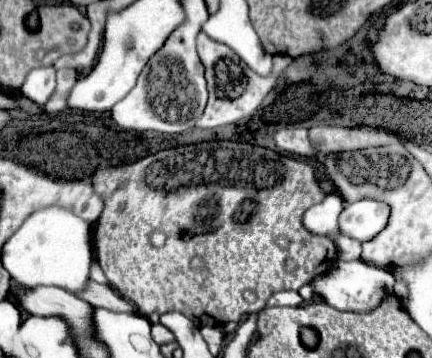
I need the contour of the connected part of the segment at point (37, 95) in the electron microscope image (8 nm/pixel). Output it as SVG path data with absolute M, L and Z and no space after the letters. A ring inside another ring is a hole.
M42 66L34 68L26 76L20 94L36 102L38 106L44 106L44 102L54 94L54 90L56 90L56 70L52 66Z

